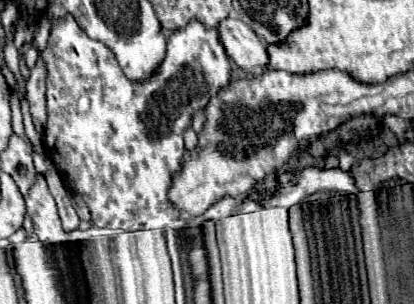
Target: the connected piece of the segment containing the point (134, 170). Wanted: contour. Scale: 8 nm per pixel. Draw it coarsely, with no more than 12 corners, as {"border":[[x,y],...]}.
{"border":[[62,17],[43,141],[96,227],[180,229],[192,113],[230,83],[218,29],[148,81]]}

